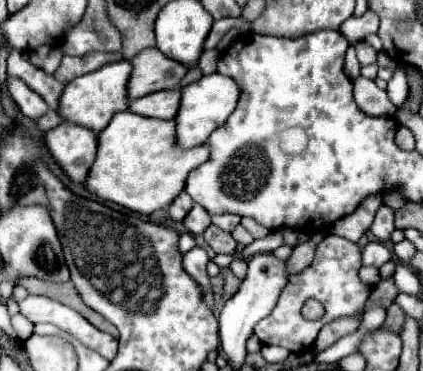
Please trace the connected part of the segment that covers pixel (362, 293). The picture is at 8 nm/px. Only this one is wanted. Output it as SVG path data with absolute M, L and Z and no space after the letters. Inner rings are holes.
M329 234L325 236L325 240L317 246L317 254L315 260L309 268L305 268L301 274L295 274L291 278L291 282L287 284L287 288L283 290L273 314L269 314L265 320L261 320L255 328L257 338L261 340L261 344L269 344L269 346L283 346L289 352L303 352L305 348L313 346L319 330L341 318L341 316L353 316L359 314L361 308L365 306L369 294L371 294L371 286L363 284L357 276L361 268L361 250L357 244ZM307 298L315 298L325 306L325 316L317 322L309 322L301 316L301 306L305 304Z

